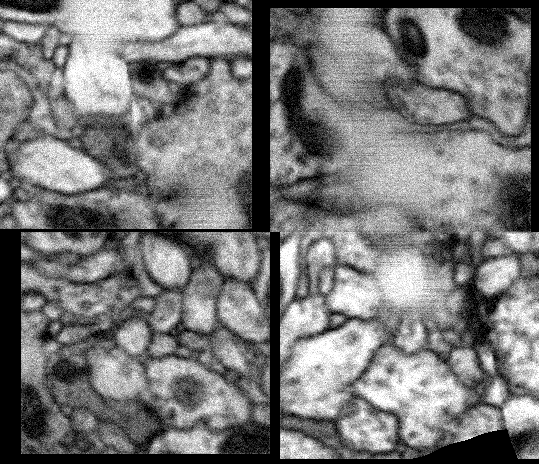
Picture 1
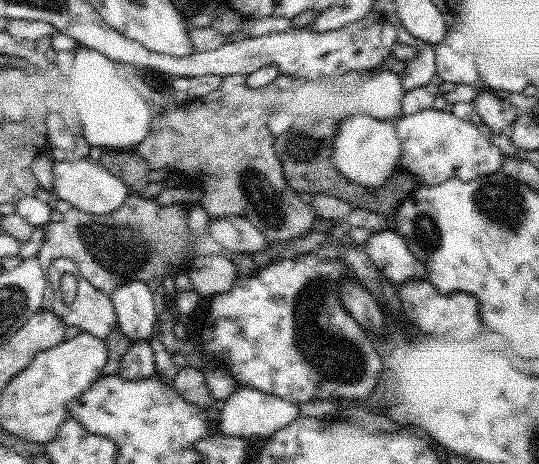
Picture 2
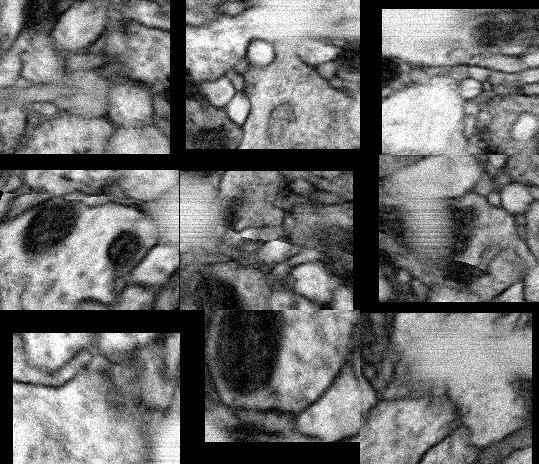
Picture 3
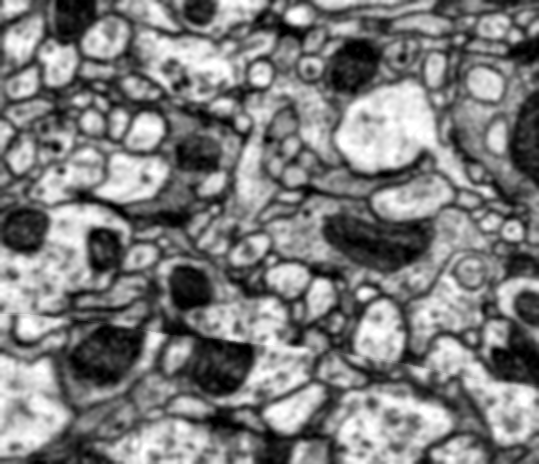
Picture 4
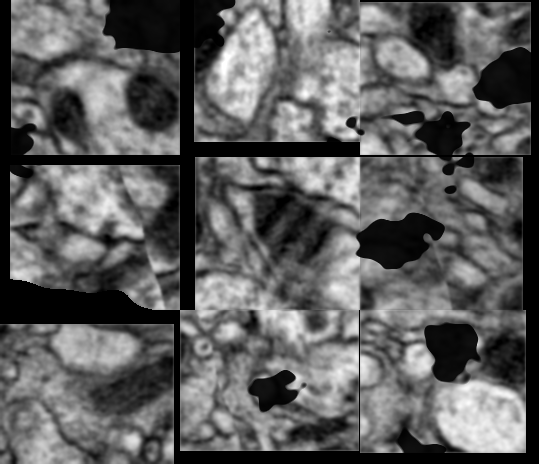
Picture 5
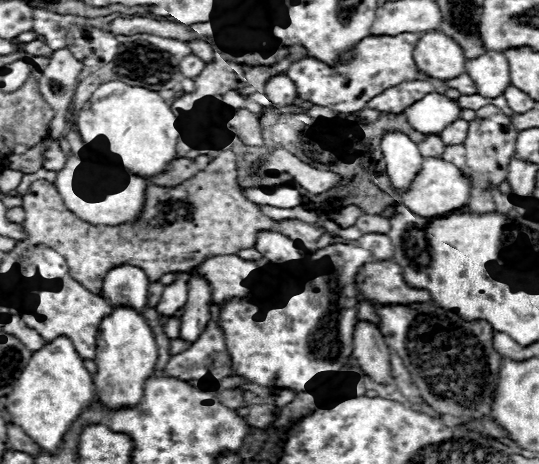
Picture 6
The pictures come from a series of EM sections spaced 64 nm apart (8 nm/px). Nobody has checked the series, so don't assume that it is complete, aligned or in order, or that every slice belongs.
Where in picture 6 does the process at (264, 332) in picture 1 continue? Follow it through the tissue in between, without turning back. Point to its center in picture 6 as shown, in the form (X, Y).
(519, 103)

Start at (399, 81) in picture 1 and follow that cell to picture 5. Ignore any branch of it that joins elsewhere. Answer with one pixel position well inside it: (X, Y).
(28, 113)

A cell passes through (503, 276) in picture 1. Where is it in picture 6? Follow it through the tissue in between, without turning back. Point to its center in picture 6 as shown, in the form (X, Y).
(230, 276)

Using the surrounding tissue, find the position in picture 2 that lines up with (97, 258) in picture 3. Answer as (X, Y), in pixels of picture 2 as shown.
(451, 246)

